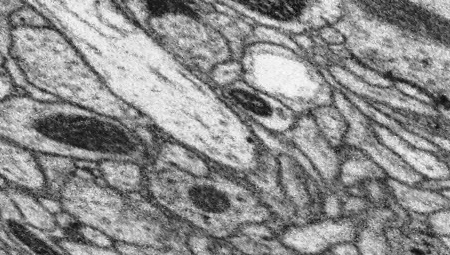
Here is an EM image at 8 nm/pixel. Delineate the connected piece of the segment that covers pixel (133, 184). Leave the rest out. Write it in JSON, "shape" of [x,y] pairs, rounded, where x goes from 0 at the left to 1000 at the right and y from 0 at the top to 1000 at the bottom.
{"shape":[[[229,624],[218,635],[218,659],[238,722],[258,745],[304,757],[318,741],[318,663],[298,635]]]}

